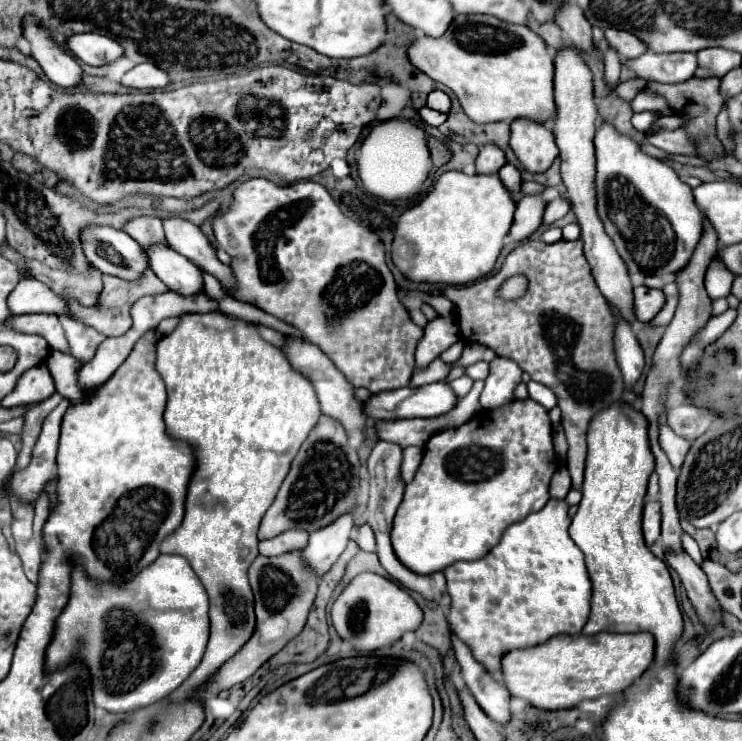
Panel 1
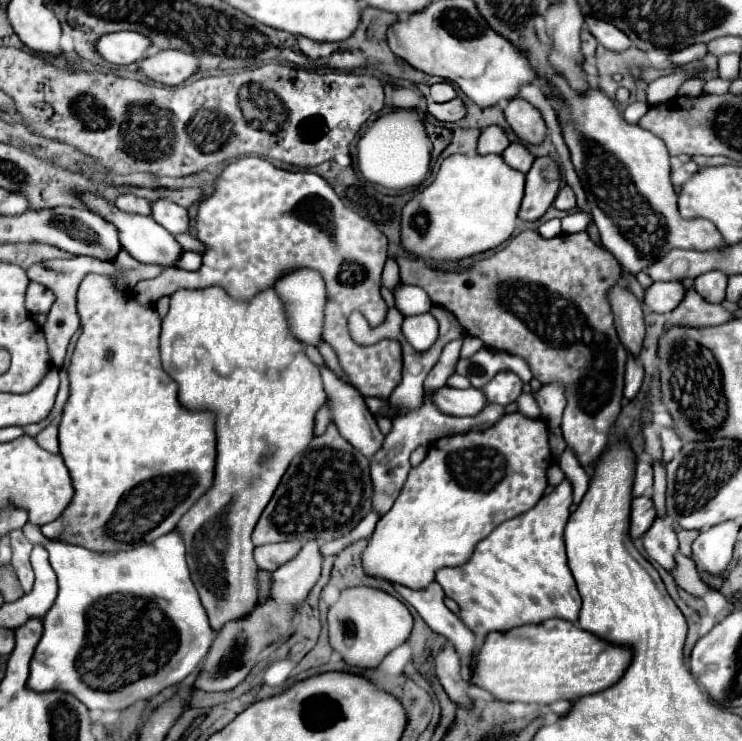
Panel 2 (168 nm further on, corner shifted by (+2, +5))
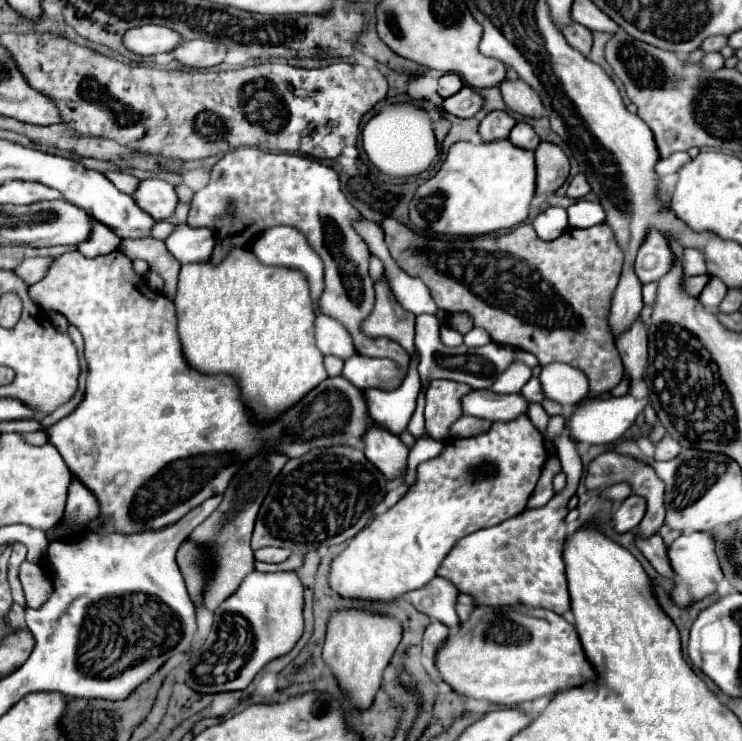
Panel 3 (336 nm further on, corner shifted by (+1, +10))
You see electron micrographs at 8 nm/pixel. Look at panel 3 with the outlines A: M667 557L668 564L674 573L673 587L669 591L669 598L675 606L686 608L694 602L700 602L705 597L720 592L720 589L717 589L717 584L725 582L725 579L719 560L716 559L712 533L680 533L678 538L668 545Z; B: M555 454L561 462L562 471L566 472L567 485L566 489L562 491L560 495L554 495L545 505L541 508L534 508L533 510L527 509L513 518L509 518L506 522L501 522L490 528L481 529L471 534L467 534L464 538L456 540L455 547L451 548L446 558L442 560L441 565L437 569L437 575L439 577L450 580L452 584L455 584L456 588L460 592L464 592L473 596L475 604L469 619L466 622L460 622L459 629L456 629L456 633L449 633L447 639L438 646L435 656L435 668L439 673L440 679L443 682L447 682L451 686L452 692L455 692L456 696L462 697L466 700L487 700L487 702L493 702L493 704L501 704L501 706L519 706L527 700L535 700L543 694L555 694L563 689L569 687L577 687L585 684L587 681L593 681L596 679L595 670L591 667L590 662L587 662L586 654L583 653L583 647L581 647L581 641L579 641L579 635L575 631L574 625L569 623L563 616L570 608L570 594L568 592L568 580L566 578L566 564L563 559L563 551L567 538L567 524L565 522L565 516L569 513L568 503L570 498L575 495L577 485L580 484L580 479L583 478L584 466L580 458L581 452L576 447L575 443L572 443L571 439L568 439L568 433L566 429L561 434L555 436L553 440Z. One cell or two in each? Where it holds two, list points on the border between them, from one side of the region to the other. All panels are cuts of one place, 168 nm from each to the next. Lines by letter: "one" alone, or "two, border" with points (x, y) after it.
A: one
B: two, border (476, 605), (501, 606), (522, 603), (528, 607), (550, 609), (560, 615)

